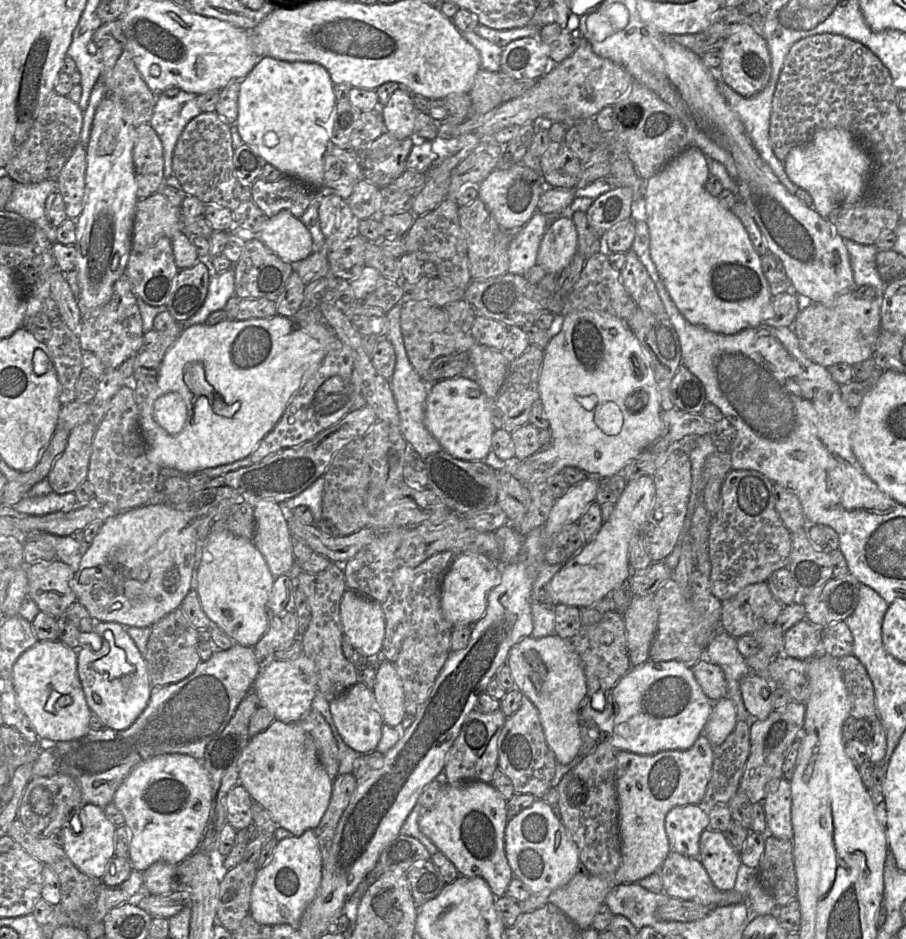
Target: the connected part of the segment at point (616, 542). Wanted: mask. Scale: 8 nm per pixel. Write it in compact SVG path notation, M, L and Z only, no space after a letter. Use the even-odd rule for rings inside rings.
M641 476L626 483L614 505L610 518L605 521L596 537L582 549L548 583L548 592L554 605L564 604L580 609L591 606L605 597L625 580L630 579L628 549L631 537L642 534L655 503L655 484L652 476Z

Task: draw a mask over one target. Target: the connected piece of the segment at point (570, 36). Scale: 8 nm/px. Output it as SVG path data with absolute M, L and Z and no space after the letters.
M554 22L540 29L539 39L549 49L550 63L559 64L574 53L582 38L578 29L569 31Z

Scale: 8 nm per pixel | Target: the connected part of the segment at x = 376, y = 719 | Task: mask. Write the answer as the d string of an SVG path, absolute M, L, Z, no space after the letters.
M358 681L330 701L330 713L333 723L346 745L359 754L366 754L376 749L382 736L384 721L373 689Z

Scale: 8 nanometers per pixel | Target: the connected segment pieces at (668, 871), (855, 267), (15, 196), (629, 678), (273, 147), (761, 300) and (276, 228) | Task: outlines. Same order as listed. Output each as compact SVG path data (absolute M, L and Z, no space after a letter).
M670 851L659 869L663 892L669 897L717 907L723 892L711 881L699 858Z
M844 239L844 244L849 254L855 288L872 286L878 292L880 300L887 283L881 279L876 267L876 255L879 249L875 245L863 245L849 239Z
M46 179L39 183L14 183L12 194L4 209L16 212L39 226L51 243L57 242L56 228L45 218L44 206L48 195L58 191L56 179Z
M649 660L632 667L609 694L604 694L604 698L606 707L603 711L584 705L581 710L584 723L594 723L605 733L600 742L609 743L616 751L639 755L691 748L703 734L714 703L696 681L692 667L677 660Z
M270 56L260 57L259 61L252 71L241 81L238 97L238 116L236 125L243 142L249 146L256 147L258 153L264 160L276 167L284 176L296 178L301 182L309 185L315 190L321 190L324 182L324 158L331 149L331 135L333 129L334 111L337 104L334 83L330 74L323 66L313 62L288 62L278 60Z
M689 146L646 181L644 199L646 208L646 223L648 225L650 235L650 256L656 266L663 285L687 321L694 325L703 326L712 332L720 334L734 334L743 329L757 327L764 324L763 314L767 306L770 304L773 295L771 294L769 284L761 268L762 257L753 248L749 235L742 222L731 210L726 209L721 205L718 197L711 195L706 189L706 183L709 175L710 171L707 156L699 148Z
M288 210L267 218L258 238L283 261L294 266L314 251L311 233Z

